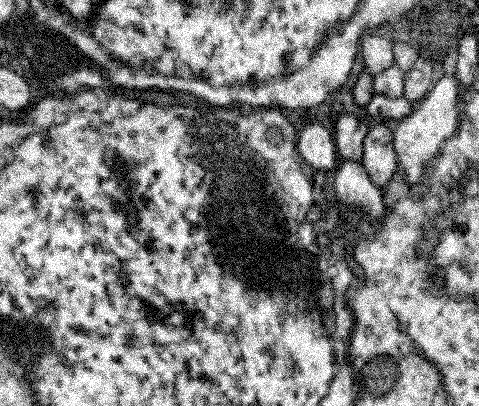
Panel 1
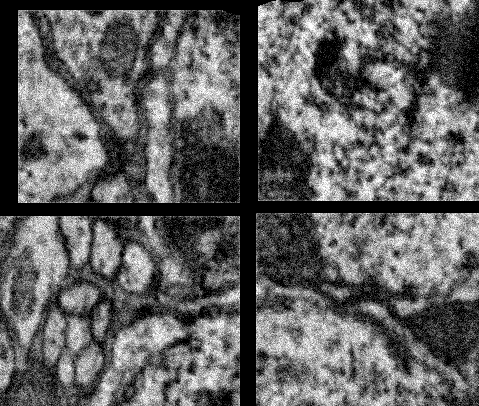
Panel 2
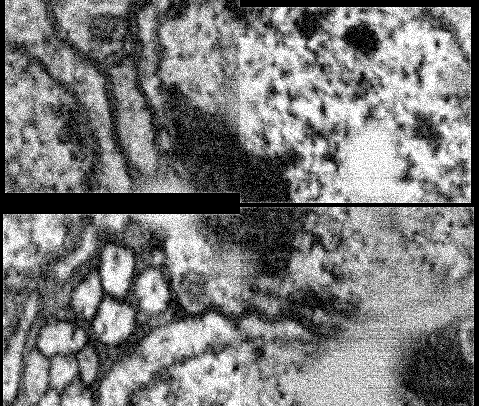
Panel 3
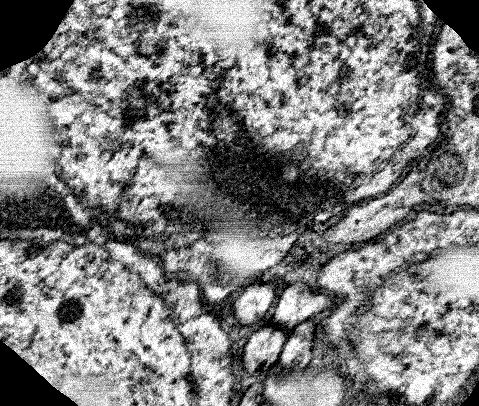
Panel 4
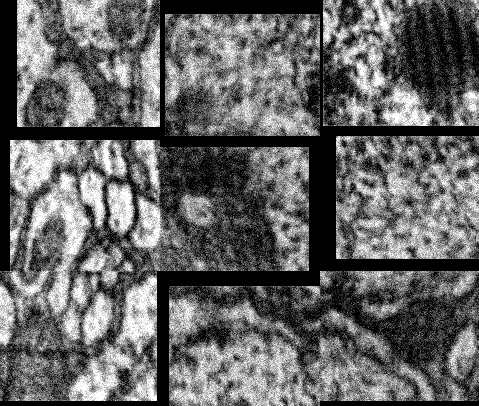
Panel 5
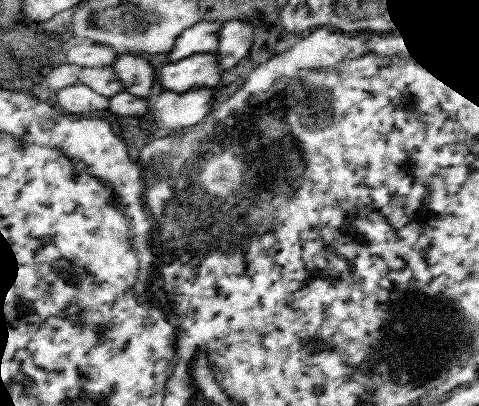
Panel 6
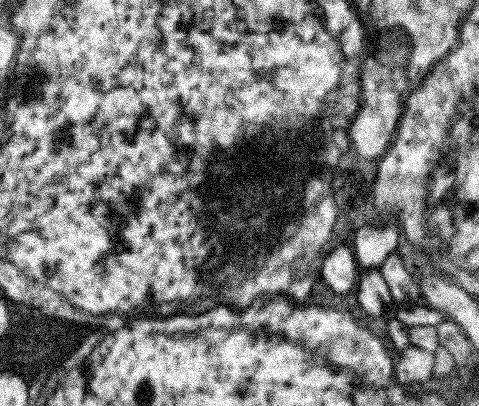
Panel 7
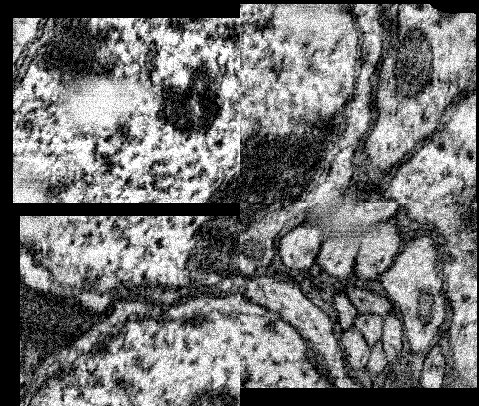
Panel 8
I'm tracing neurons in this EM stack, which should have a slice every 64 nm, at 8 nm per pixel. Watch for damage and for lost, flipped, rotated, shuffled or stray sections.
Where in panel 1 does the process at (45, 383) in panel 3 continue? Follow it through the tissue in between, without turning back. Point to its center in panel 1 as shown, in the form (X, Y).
(415, 84)

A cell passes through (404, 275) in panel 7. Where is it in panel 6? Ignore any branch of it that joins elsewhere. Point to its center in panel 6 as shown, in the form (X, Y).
(202, 39)

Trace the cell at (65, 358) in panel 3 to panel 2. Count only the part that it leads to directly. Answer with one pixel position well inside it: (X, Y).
(79, 333)

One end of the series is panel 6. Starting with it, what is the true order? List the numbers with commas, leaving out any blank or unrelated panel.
6, 5, 2, 8, 1, 7, 4, 3

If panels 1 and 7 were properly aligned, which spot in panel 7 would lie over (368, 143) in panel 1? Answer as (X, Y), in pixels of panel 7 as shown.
(388, 276)

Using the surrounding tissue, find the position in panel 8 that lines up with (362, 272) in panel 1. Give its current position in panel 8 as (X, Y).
(389, 181)

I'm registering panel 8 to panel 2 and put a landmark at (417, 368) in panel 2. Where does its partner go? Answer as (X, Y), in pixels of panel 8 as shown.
(84, 359)

